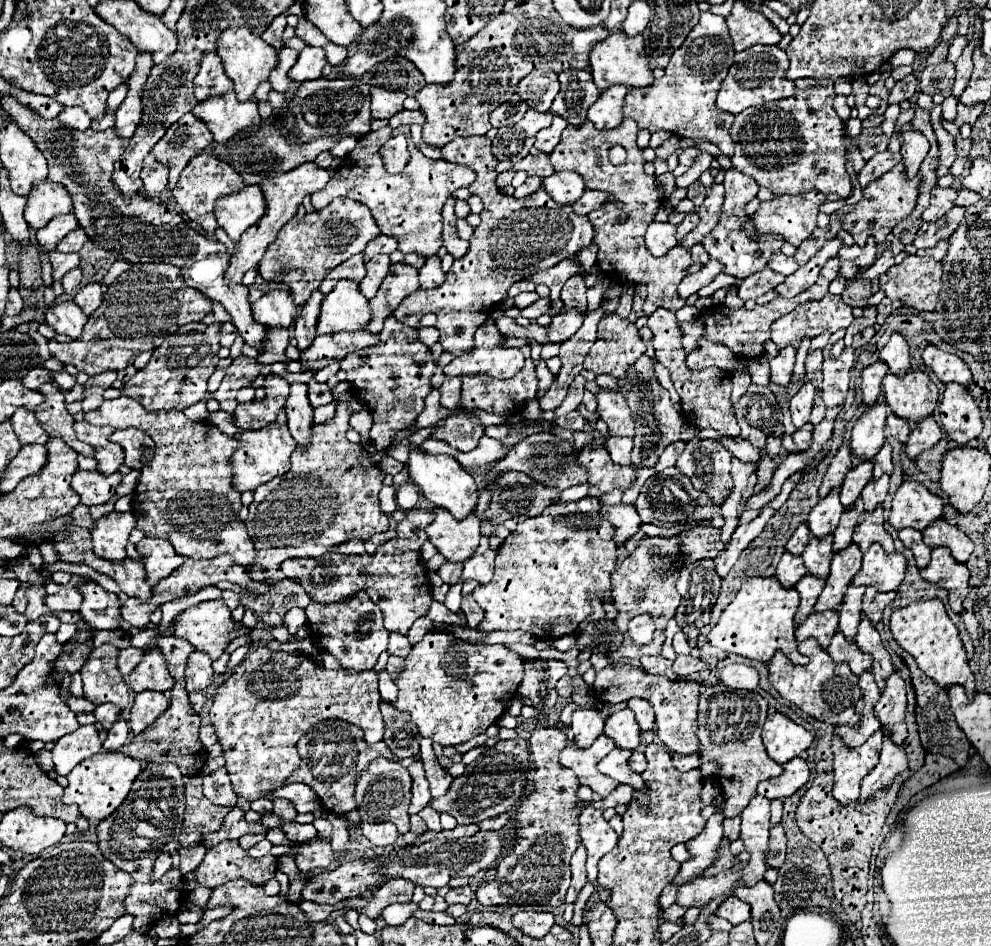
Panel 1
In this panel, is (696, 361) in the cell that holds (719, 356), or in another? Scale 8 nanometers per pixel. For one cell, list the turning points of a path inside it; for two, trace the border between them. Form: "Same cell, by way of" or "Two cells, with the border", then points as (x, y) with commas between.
Same cell, by way of (707, 350)

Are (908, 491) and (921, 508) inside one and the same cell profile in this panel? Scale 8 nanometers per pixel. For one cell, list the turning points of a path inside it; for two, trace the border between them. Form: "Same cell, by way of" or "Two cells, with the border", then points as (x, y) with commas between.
Same cell, by way of (913, 500)

